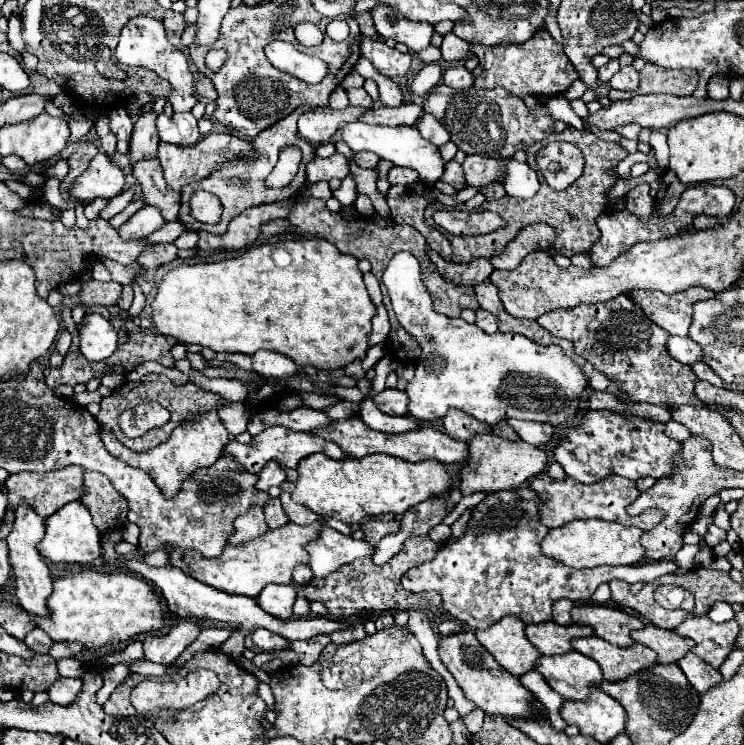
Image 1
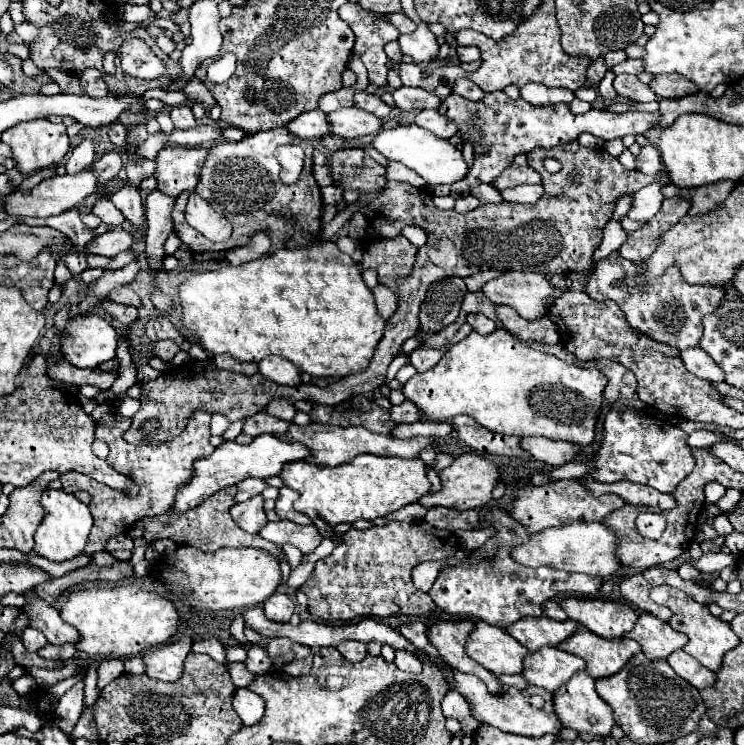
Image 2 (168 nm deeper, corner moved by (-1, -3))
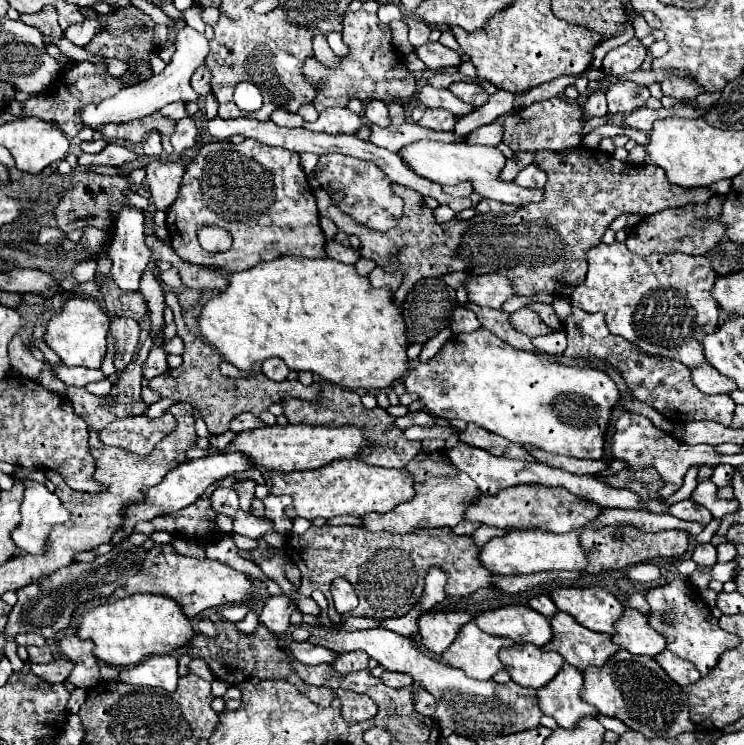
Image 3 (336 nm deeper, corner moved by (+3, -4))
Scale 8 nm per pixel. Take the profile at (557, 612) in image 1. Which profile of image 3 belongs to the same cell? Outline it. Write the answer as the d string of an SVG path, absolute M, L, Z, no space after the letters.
M540 594L540 596L532 596L530 600L528 600L528 606L532 608L532 610L536 610L536 612L540 612L542 616L546 616L546 618L552 618L558 610L556 610L556 606L554 606L554 602L546 596L546 594Z

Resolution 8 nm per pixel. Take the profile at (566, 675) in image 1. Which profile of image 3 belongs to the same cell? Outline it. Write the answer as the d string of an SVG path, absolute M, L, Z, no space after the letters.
M514 644L512 648L502 648L500 660L516 684L530 688L548 684L564 664L560 654L542 652L534 644Z

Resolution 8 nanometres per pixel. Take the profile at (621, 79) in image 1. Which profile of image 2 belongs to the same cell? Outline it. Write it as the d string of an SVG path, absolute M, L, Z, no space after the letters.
M616 75L614 89L618 95L622 95L626 99L636 99L636 101L654 101L656 99L656 95L650 91L650 87L640 83L636 75Z

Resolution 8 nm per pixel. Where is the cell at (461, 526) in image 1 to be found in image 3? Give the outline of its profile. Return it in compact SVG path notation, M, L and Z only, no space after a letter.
M419 603L415 604L406 616L400 618L387 618L380 622L380 627L394 631L403 636L411 636L410 634L417 633L418 618L423 612L419 610Z

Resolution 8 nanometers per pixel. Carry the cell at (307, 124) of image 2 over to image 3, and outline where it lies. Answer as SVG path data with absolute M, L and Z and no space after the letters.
M276 110L270 118L272 118L274 124L286 126L286 128L300 128L304 124L304 118L302 116L292 114L292 112L282 112L282 110Z

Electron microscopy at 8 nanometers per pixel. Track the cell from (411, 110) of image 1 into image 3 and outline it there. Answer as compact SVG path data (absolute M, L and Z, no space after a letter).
M326 108L320 112L316 122L304 124L312 132L326 132L326 134L354 134L362 126L362 118L348 108Z

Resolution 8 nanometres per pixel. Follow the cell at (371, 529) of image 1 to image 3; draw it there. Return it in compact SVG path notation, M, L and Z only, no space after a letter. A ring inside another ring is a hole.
M310 526L300 536L292 532L286 534L286 554L302 574L300 592L310 596L314 590L320 590L328 598L328 616L336 624L344 622L348 616L374 620L406 616L410 608L420 602L424 578L432 566L448 574L446 596L464 597L474 594L478 588L492 588L492 574L478 562L476 550L470 536L456 536L450 528L418 530L400 536L390 532L366 532L360 526ZM336 576L346 576L360 600L358 608L350 614L338 614L332 604L330 582Z

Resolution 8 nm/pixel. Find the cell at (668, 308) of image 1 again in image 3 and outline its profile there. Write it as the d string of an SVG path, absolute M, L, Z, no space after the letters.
M598 244L590 248L584 284L574 288L570 302L588 314L604 312L612 334L624 336L650 356L678 360L688 368L702 366L704 348L698 334L710 334L718 326L718 304L710 290L716 274L706 256L688 254L650 254L640 258L626 244Z

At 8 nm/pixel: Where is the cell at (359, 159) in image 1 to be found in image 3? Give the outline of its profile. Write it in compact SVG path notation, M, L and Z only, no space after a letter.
M334 152L322 154L314 168L314 178L318 180L320 188L328 192L332 202L360 226L378 232L388 232L402 218L402 200L394 194L390 180L386 180L386 174L374 162Z

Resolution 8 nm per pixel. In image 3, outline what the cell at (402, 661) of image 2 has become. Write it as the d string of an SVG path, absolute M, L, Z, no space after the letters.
M384 672L380 676L380 680L386 684L386 686L392 686L392 688L404 688L404 686L410 686L412 684L412 678L408 674L400 674L400 672Z

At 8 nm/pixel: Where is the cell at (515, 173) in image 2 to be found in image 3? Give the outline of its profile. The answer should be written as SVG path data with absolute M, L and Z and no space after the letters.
M530 164L520 174L516 176L516 184L524 188L544 188L546 184L546 174L538 164Z

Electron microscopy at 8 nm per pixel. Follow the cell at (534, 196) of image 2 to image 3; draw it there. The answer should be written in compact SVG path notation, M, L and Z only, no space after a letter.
M420 140L414 144L408 144L400 150L402 160L414 170L418 176L428 178L432 182L438 182L440 186L456 186L458 182L470 182L474 192L480 194L480 198L490 198L498 200L504 204L514 204L514 206L526 206L530 202L540 202L542 200L542 190L532 190L532 188L522 188L514 182L504 182L500 180L500 172L504 168L507 158L496 148L496 146L472 146L472 144L442 144L442 142L432 142L432 140Z

